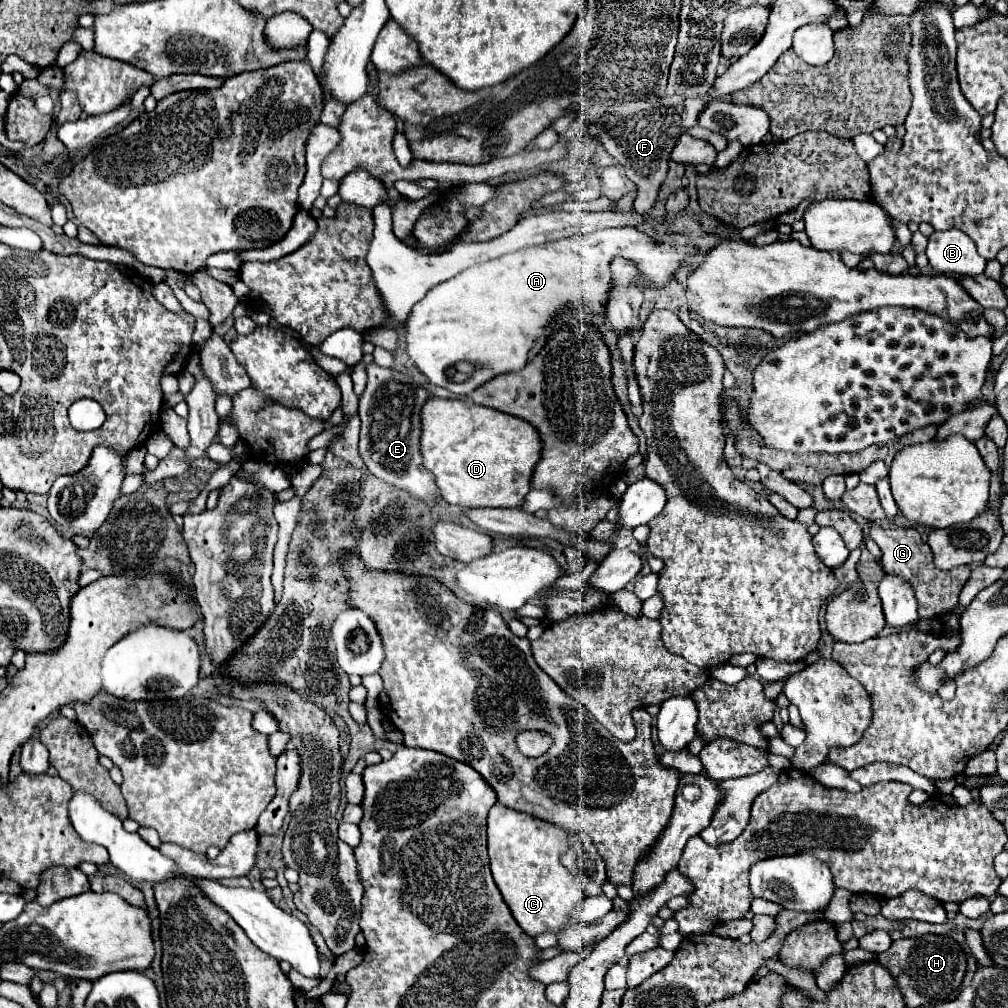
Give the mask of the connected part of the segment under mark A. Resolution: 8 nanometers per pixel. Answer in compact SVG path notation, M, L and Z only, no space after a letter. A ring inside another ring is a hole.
M606 228L592 234L578 234L572 238L522 248L496 260L488 260L486 264L476 264L452 280L438 284L412 308L408 320L404 322L406 354L412 364L430 380L430 384L442 386L456 396L468 396L490 378L526 366L532 342L542 334L544 326L564 304L574 304L584 314L602 312L608 300L610 260L614 256L634 260L644 280L664 284L680 266L682 256L688 252L696 252L696 246L684 238L654 240L634 228Z

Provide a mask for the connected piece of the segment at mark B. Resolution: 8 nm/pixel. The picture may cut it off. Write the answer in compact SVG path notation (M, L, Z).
M958 228L932 232L926 256L936 272L950 276L978 276L986 266L972 238Z

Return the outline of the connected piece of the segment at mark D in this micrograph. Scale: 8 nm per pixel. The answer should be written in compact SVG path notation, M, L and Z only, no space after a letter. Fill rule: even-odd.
M428 398L420 414L422 434L420 434L420 454L422 466L434 472L440 496L454 506L464 508L518 508L530 490L532 470L540 458L540 436L526 420L516 416L476 406L468 400L446 400Z

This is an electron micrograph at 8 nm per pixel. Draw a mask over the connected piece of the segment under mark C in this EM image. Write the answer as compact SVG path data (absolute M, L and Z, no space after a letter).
M494 804L488 814L488 856L494 882L504 896L512 916L528 936L558 930L580 906L582 892L562 866L562 852L568 848L568 834L548 822L524 812Z

